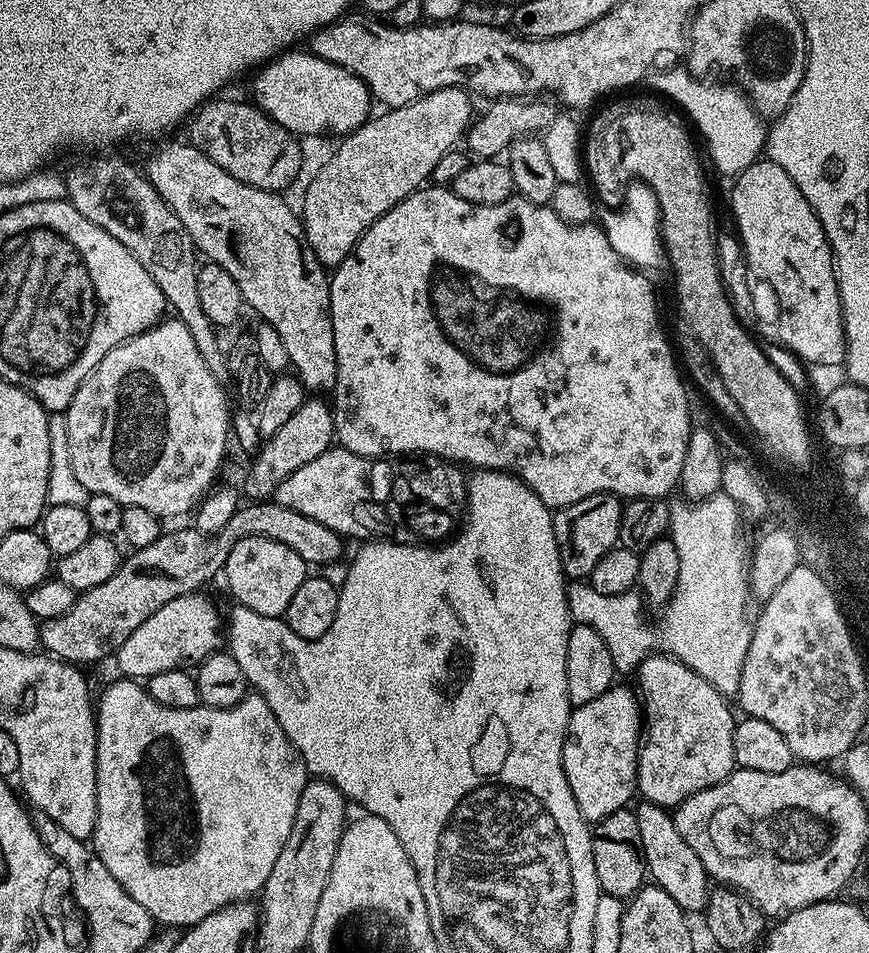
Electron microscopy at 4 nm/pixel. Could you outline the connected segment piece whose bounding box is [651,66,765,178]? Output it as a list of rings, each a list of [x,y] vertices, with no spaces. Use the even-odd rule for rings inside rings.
[[[684,66],[657,71],[651,80],[662,95],[669,96],[685,112],[683,115],[689,121],[692,119],[696,123],[701,138],[708,143],[706,156],[713,160],[717,173],[725,172],[729,178],[735,178],[745,172],[755,160],[761,159],[765,121],[735,83],[694,76]]]

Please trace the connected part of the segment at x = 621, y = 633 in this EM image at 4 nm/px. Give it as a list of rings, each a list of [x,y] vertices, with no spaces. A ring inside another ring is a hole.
[[[719,491],[705,500],[687,503],[671,505],[670,539],[678,550],[678,586],[662,609],[664,617],[660,620],[660,629],[648,624],[647,618],[644,617],[646,605],[641,593],[636,590],[622,594],[598,594],[598,590],[594,590],[590,583],[572,582],[567,585],[568,612],[575,623],[590,626],[598,630],[598,634],[602,634],[606,646],[610,646],[617,673],[635,673],[647,656],[667,654],[690,666],[694,674],[702,674],[702,678],[713,684],[725,698],[732,698],[740,690],[742,666],[750,650],[754,629],[753,617],[748,617],[750,548],[749,545],[744,545],[744,540],[740,537],[742,512],[724,491]]]

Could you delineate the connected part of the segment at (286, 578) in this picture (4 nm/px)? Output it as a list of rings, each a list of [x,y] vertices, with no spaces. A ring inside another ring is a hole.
[[[247,536],[230,550],[222,576],[228,579],[228,588],[233,596],[231,599],[235,603],[254,610],[254,614],[283,617],[286,606],[290,606],[290,598],[294,598],[294,590],[302,586],[309,574],[309,565],[298,558],[290,546],[274,542],[274,538]]]

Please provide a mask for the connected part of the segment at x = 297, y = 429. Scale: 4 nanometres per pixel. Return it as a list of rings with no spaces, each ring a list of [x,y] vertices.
[[[308,398],[294,414],[290,414],[290,419],[278,426],[278,430],[261,443],[259,451],[255,453],[256,461],[252,464],[252,469],[248,472],[248,481],[245,482],[243,491],[248,491],[247,499],[255,502],[257,500],[269,499],[275,493],[278,485],[298,466],[306,466],[306,462],[314,462],[318,454],[322,454],[326,449],[334,444],[334,412],[331,407],[323,404],[323,399]]]

